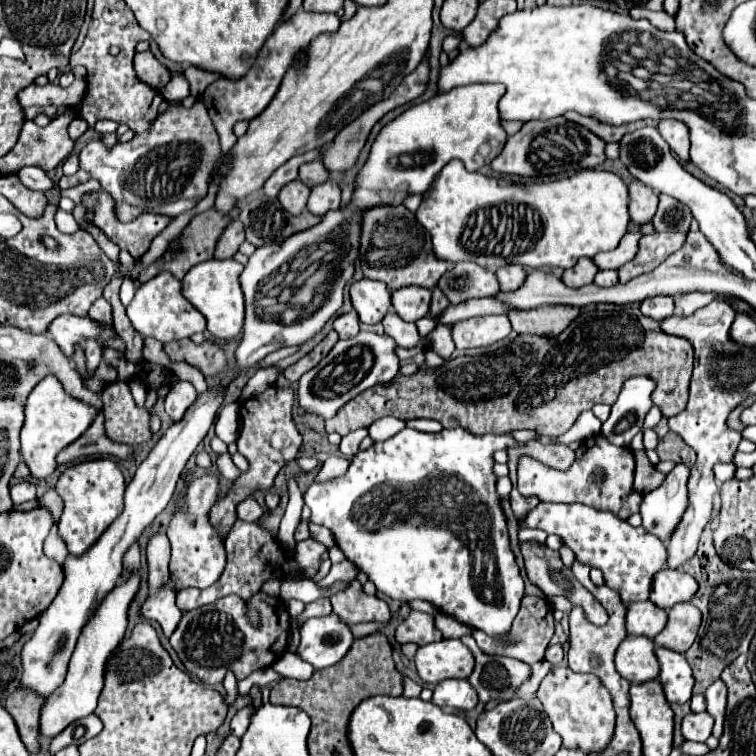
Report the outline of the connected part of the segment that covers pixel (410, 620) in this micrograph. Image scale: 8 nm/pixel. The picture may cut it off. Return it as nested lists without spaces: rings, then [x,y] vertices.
[[[413,610],[413,612],[409,612],[409,616],[397,626],[395,638],[397,638],[399,644],[415,642],[415,644],[419,644],[419,646],[425,646],[425,644],[429,644],[429,642],[441,640],[443,636],[441,636],[439,628],[435,626],[433,616]]]

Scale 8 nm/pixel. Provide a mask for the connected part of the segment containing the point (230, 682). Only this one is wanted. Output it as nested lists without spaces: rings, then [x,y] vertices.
[[[231,670],[227,672],[227,678],[223,680],[223,686],[225,686],[225,690],[227,690],[225,702],[227,702],[227,704],[233,704],[235,698],[237,698],[237,680],[235,680],[235,676],[233,676]]]

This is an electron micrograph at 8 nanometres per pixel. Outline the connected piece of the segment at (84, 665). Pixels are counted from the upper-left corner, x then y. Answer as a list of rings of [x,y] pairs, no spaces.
[[[131,574],[129,578],[121,580],[101,602],[89,624],[79,636],[77,648],[73,652],[73,658],[69,662],[69,672],[65,682],[49,696],[45,698],[45,704],[41,708],[41,720],[39,720],[39,734],[47,738],[55,738],[65,730],[71,722],[85,718],[93,714],[97,708],[97,698],[101,694],[101,686],[105,680],[105,658],[109,658],[111,650],[115,650],[117,642],[125,636],[127,630],[127,608],[133,600],[133,596],[139,590],[139,574]]]

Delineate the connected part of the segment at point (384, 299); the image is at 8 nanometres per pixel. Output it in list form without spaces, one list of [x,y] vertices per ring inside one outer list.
[[[363,278],[349,288],[351,302],[363,324],[377,324],[391,308],[391,292],[377,280]]]

